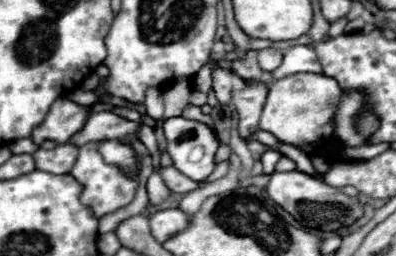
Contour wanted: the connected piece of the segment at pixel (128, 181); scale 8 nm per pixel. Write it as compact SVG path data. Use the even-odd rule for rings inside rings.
M87 143L79 149L79 155L77 155L77 161L73 165L73 169L69 171L69 175L73 175L81 185L83 185L83 191L81 191L81 203L87 205L93 215L97 219L109 215L109 213L115 213L117 209L129 205L137 193L137 179L135 177L129 177L125 175L117 165L109 165L103 161L103 157L99 155L99 149L97 149L97 143Z

